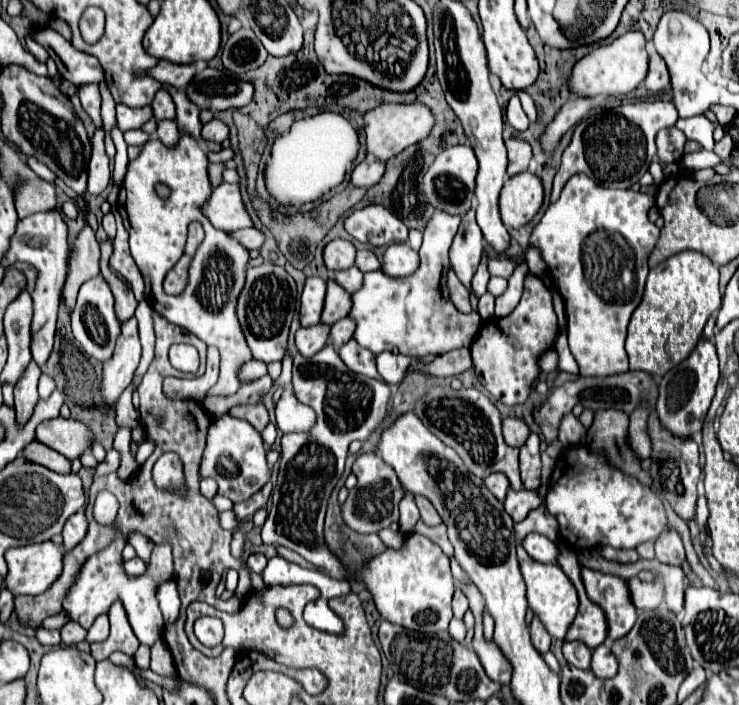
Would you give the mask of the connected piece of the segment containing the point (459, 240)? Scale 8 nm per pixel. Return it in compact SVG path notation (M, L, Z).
M470 209L464 219L462 225L454 237L454 243L450 247L450 265L456 271L458 279L470 287L470 279L482 259L482 249L484 249L484 239L482 239L482 231L476 223L476 213L474 209Z

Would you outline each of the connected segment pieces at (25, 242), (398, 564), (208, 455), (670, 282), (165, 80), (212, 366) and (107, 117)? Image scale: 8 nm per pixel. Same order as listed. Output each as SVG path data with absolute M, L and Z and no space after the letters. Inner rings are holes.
M42 211L28 215L18 221L14 239L10 239L10 247L2 261L26 261L38 269L38 281L36 289L32 291L34 299L34 319L32 319L32 359L38 365L44 365L50 357L54 333L56 333L56 315L58 315L58 303L60 303L60 291L66 281L66 257L68 257L68 227L64 223L64 217L60 211Z
M418 533L408 535L402 549L386 549L384 553L368 559L354 571L354 577L370 591L378 613L386 621L422 633L448 629L453 618L450 601L454 594L454 579L448 557L428 537Z
M220 415L208 431L206 449L200 463L200 477L212 477L218 483L218 493L234 503L250 499L270 479L266 449L260 433L244 419Z
M682 251L668 257L654 269L650 269L644 297L640 305L636 307L636 311L632 313L632 319L628 325L626 351L630 357L630 371L646 371L656 377L666 375L672 367L676 367L680 361L684 361L692 353L698 339L702 337L702 329L708 317L720 309L720 301L722 301L722 295L718 291L718 267L702 253Z
M160 61L158 65L154 65L144 75L156 79L162 85L184 89L190 83L190 79L194 77L194 73L196 73L194 65L174 65L174 63L168 63L168 61Z
M208 347L206 373L202 377L194 377L194 379L176 379L176 377L164 379L164 395L168 399L178 399L178 401L202 399L218 379L218 361L220 361L218 349Z
M105 81L99 84L99 90L102 99L101 117L103 129L105 132L110 133L112 127L117 127L115 112L116 102L114 101Z

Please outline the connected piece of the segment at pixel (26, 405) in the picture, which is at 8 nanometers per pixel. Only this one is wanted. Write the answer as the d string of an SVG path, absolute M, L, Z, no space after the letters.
M30 361L30 367L22 373L22 379L14 385L14 407L16 407L16 419L18 423L26 423L34 411L34 405L38 403L38 379L42 371L40 367Z

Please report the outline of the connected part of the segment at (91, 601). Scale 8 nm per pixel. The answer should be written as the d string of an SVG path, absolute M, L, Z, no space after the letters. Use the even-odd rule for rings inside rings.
M118 537L110 547L92 555L84 563L82 571L76 577L76 583L72 585L72 589L64 601L64 609L70 613L72 621L80 623L84 629L90 629L94 619L102 613L108 613L110 605L116 599L120 599L124 603L126 613L128 613L134 635L138 637L140 643L152 647L160 639L160 633L164 627L164 619L162 619L162 611L158 607L156 591L158 591L158 585L162 581L172 579L172 573L174 573L174 569L172 569L172 547L170 547L170 543L155 544L150 556L150 569L140 577L128 577L124 573L122 549L124 549L124 543Z

